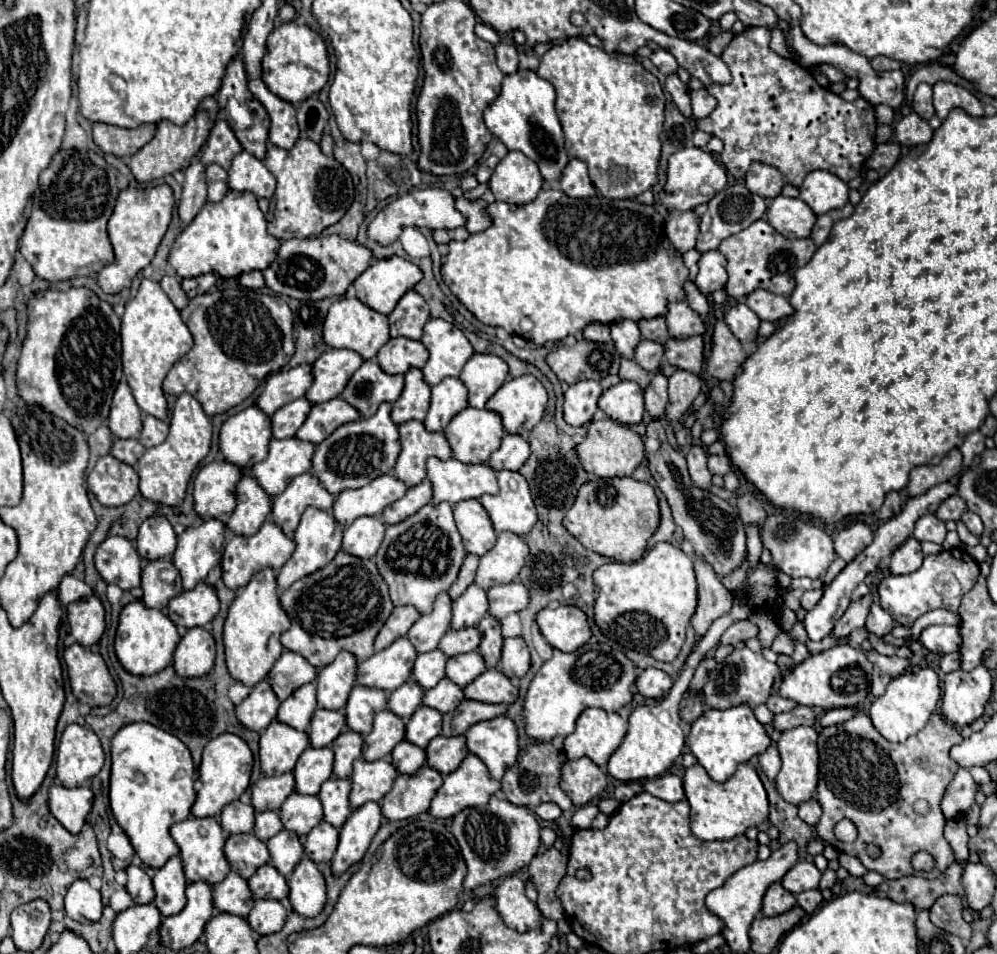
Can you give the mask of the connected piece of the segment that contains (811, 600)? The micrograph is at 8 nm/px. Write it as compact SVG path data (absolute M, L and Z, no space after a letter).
M808 590L802 594L800 598L800 604L804 610L812 610L816 604L818 604L818 598L822 596L822 590Z

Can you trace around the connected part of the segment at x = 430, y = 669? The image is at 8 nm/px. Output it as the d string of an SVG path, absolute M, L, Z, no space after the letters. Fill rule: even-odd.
M440 650L418 654L418 658L414 660L414 666L412 666L412 680L422 690L434 688L444 678L446 660L448 660L446 654L442 654Z

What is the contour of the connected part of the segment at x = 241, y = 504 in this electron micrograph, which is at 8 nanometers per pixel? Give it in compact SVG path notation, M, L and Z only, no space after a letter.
M244 476L236 484L236 508L226 526L238 536L250 536L270 516L272 500L252 476Z

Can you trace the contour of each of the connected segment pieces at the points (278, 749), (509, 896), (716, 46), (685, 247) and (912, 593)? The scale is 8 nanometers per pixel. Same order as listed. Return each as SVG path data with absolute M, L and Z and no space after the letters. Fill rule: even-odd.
M274 720L260 736L260 770L264 776L280 776L294 768L298 754L308 748L308 734Z
M516 874L506 876L496 888L496 908L504 924L516 932L528 932L542 924L536 902L530 902L524 894L524 880Z
M721 31L717 36L713 37L708 45L708 49L712 54L721 56L724 48L731 42L734 37L731 31Z
M692 210L686 214L668 214L664 218L664 230L666 230L666 240L674 246L674 250L684 254L696 244L698 218Z
M952 548L940 554L930 554L924 558L922 566L916 572L902 574L902 576L890 574L882 578L882 582L878 584L880 606L888 610L896 622L910 628L922 614L936 608L958 612L962 596L976 584L978 576L980 576L978 564L976 560L972 560L972 556L964 548Z

